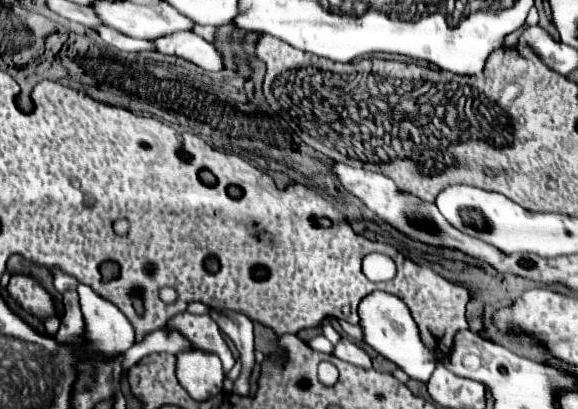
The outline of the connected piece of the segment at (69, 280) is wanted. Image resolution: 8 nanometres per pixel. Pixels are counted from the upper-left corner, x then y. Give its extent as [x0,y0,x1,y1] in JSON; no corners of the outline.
[51,269,79,293]

